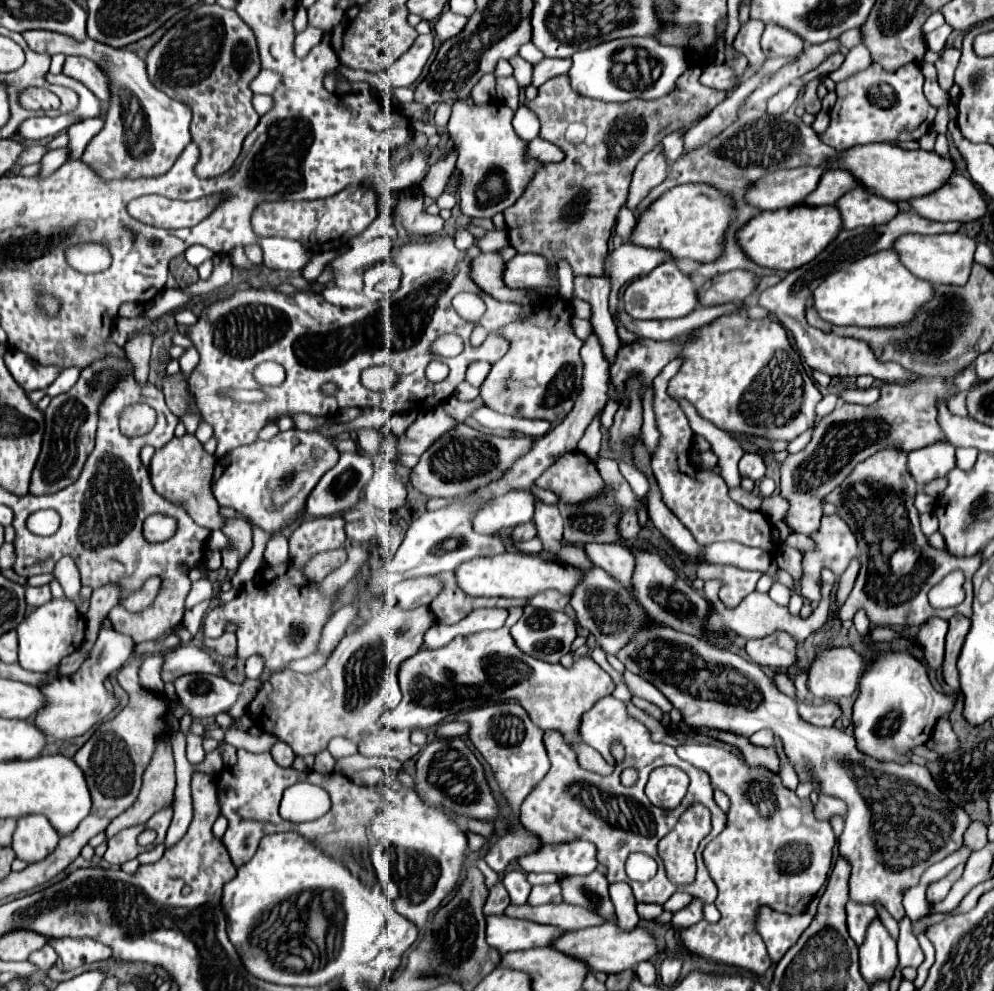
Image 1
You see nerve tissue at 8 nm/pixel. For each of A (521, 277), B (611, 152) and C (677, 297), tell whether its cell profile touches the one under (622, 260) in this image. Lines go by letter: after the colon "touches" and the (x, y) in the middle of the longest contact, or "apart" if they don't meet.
A: apart
B: touches (606, 263)
C: touches (646, 274)

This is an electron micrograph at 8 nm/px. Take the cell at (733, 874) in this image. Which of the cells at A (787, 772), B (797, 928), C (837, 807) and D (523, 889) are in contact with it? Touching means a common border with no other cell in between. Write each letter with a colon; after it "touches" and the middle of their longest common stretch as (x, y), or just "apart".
A: touches (784, 783)
B: touches (759, 932)
C: touches (816, 816)
D: apart

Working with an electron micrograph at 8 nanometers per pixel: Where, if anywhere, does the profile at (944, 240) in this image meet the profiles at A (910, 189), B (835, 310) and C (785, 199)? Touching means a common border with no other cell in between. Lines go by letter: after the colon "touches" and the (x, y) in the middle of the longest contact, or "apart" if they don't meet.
A: apart
B: touches (909, 269)
C: apart

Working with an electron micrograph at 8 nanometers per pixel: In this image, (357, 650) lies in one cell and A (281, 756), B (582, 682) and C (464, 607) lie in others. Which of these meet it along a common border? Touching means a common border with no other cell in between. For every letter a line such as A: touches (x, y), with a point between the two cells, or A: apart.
A: touches (289, 746)
B: touches (398, 678)
C: touches (434, 611)

